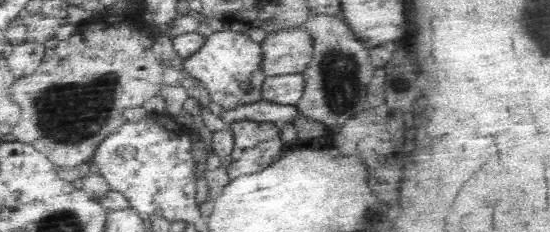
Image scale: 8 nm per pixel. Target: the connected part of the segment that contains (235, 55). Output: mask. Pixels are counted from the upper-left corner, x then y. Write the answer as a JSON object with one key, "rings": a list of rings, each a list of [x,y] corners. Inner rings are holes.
{"rings":[[[230,30],[213,32],[205,39],[196,54],[192,54],[188,60],[179,63],[179,69],[183,67],[196,80],[202,82],[208,89],[211,100],[222,107],[231,107],[238,103],[248,102],[246,94],[248,88],[234,80],[250,80],[254,78],[256,68],[261,61],[261,43],[259,37],[249,36],[247,32],[240,33]]]}

